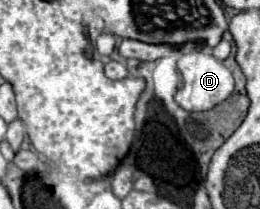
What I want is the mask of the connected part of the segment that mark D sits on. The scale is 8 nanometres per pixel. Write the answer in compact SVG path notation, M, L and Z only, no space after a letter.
M208 50L184 52L178 60L178 70L184 78L184 84L182 84L182 88L176 90L176 102L188 112L210 110L216 104L224 102L234 90L234 78L232 78L230 70L220 60L216 60Z

